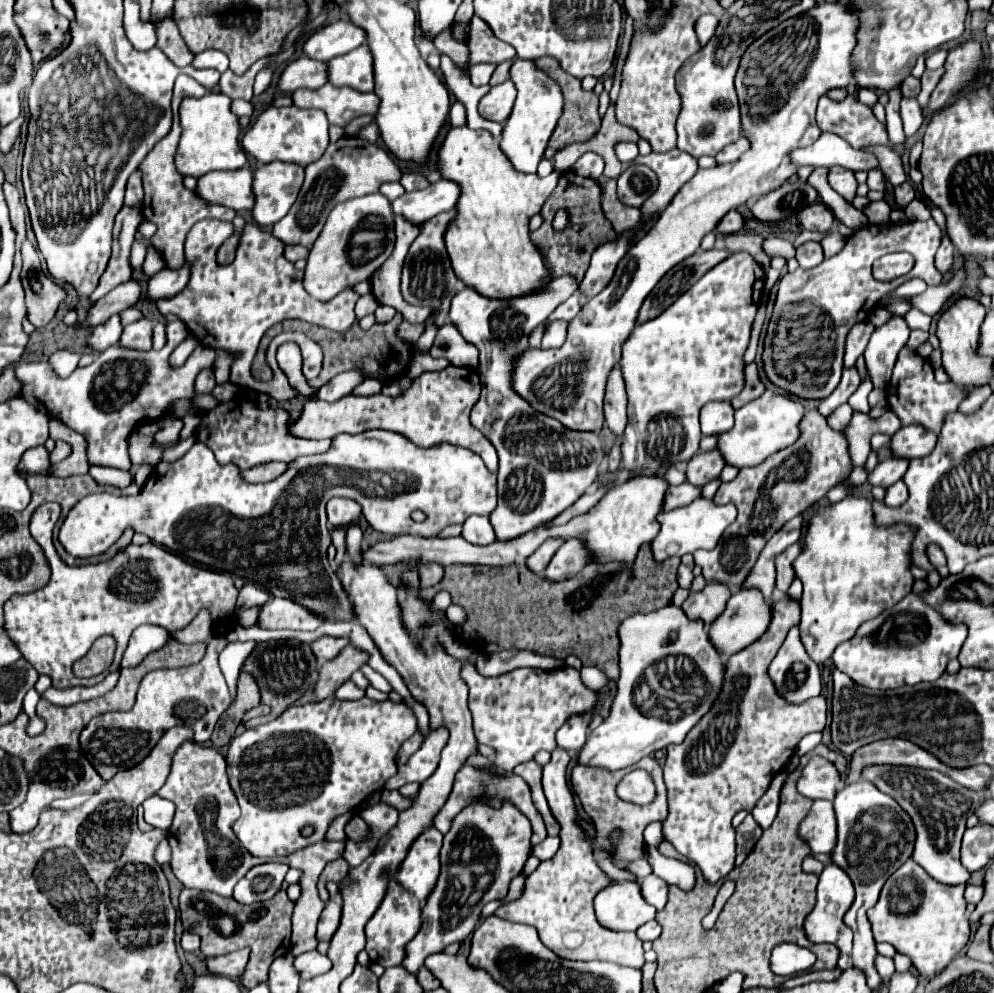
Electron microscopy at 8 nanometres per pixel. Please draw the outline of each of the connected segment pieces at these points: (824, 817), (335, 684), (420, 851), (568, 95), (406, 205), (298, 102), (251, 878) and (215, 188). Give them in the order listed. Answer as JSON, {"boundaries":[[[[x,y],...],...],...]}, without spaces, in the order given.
{"boundaries":[[[[819,800],[813,804],[807,816],[801,820],[799,836],[807,842],[811,852],[831,853],[837,841],[837,824],[833,804],[829,800]]],[[[345,646],[333,660],[325,662],[319,668],[319,680],[313,690],[315,700],[325,700],[333,696],[333,692],[349,680],[349,676],[359,670],[367,662],[367,654],[361,650],[355,650],[353,646]]],[[[427,828],[417,840],[411,844],[407,858],[401,862],[397,870],[397,882],[413,892],[421,902],[431,892],[439,876],[439,848],[443,834],[437,828]]],[[[539,58],[535,60],[537,68],[545,68],[545,72],[549,72],[549,76],[553,76],[553,80],[557,80],[561,92],[563,92],[563,114],[561,114],[561,120],[557,122],[557,128],[553,130],[553,136],[549,140],[549,146],[545,150],[545,158],[553,158],[557,150],[565,148],[567,144],[573,144],[573,142],[587,142],[591,140],[599,128],[601,128],[601,116],[599,116],[599,96],[593,92],[593,90],[583,90],[581,86],[581,80],[575,78],[575,76],[569,76],[567,72],[563,72],[557,64],[557,60],[553,58]]],[[[439,180],[425,190],[409,192],[391,202],[393,214],[405,216],[405,220],[413,220],[413,224],[421,224],[439,212],[453,210],[459,198],[459,186],[449,180]]],[[[325,84],[317,90],[297,90],[291,94],[293,104],[297,108],[319,108],[327,114],[329,124],[345,126],[349,120],[355,120],[357,116],[375,114],[379,98],[369,92],[361,94],[353,88],[335,88],[331,84]]],[[[277,862],[261,864],[261,870],[253,868],[247,876],[243,876],[237,882],[237,886],[233,890],[233,898],[241,904],[269,900],[281,888],[281,882],[283,882],[287,870],[289,868],[285,864],[277,864]]],[[[239,168],[229,172],[209,172],[197,180],[195,194],[207,204],[221,204],[233,210],[251,210],[253,170]]]]}

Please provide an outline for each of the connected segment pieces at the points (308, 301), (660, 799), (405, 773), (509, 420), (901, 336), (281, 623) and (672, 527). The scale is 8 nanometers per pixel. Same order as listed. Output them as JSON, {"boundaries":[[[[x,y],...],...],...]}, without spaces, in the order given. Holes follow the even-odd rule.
{"boundaries":[[[[213,218],[197,222],[191,228],[191,232],[187,236],[187,242],[185,242],[185,256],[191,262],[191,278],[189,278],[189,284],[179,294],[175,294],[173,298],[159,300],[157,302],[157,308],[159,308],[159,312],[163,316],[167,316],[167,314],[179,316],[185,322],[185,326],[195,334],[195,338],[201,344],[205,344],[209,348],[223,348],[223,350],[233,352],[235,354],[235,362],[231,366],[231,382],[233,384],[241,384],[241,386],[247,386],[251,390],[267,392],[271,398],[289,400],[291,396],[297,396],[297,392],[291,390],[287,384],[279,384],[277,380],[263,382],[263,380],[255,380],[252,376],[252,362],[257,353],[259,340],[265,334],[265,330],[271,328],[273,324],[281,322],[281,320],[285,320],[285,318],[299,318],[299,320],[305,320],[305,322],[311,322],[311,324],[317,324],[317,326],[323,326],[323,328],[329,328],[329,330],[335,330],[335,332],[345,332],[355,322],[353,308],[355,308],[355,302],[357,302],[359,296],[351,288],[347,288],[347,290],[343,290],[339,296],[335,296],[329,302],[313,300],[303,290],[303,284],[301,284],[303,272],[301,270],[295,270],[293,264],[283,258],[283,242],[277,240],[267,228],[259,228],[257,224],[247,224],[245,226],[243,236],[241,236],[241,242],[239,242],[239,248],[237,248],[235,260],[231,264],[225,264],[223,266],[223,264],[219,264],[215,260],[215,240],[227,240],[231,234],[233,234],[233,224],[231,222],[213,220]]],[[[647,756],[647,758],[643,758],[643,760],[639,760],[639,762],[637,762],[637,764],[635,764],[635,766],[633,766],[633,768],[627,768],[627,770],[617,770],[617,772],[607,772],[607,770],[601,770],[601,768],[589,768],[589,766],[575,766],[575,768],[573,768],[573,774],[571,774],[571,786],[573,786],[573,792],[575,792],[575,796],[577,796],[577,798],[579,798],[579,800],[581,800],[581,804],[583,804],[583,808],[585,808],[585,812],[587,812],[587,814],[589,814],[589,818],[591,818],[591,820],[593,820],[593,826],[595,826],[595,830],[597,830],[597,840],[599,840],[599,846],[601,846],[601,848],[603,848],[603,850],[607,850],[607,852],[611,852],[611,854],[613,854],[613,858],[615,858],[615,864],[617,864],[617,866],[621,866],[621,862],[631,862],[631,860],[635,860],[635,858],[641,858],[641,854],[643,854],[643,830],[645,830],[645,826],[647,826],[647,824],[649,824],[649,822],[653,822],[653,820],[663,820],[663,818],[665,818],[665,816],[667,816],[667,798],[665,798],[665,784],[663,784],[663,774],[661,774],[661,766],[659,766],[659,764],[657,764],[657,760],[655,760],[655,758],[651,758],[651,756]],[[633,768],[635,768],[635,770],[637,770],[637,768],[643,768],[643,770],[645,770],[645,772],[647,772],[647,774],[649,774],[649,776],[651,776],[651,778],[653,778],[653,784],[655,784],[655,790],[657,790],[657,796],[655,796],[655,800],[653,800],[653,802],[651,802],[651,804],[645,804],[645,806],[639,806],[639,804],[629,804],[629,802],[623,802],[623,800],[621,800],[621,798],[617,798],[617,794],[615,794],[615,784],[617,784],[617,782],[619,782],[619,780],[621,780],[621,778],[623,778],[623,776],[625,776],[625,774],[627,774],[627,772],[629,772],[629,770],[633,770]],[[613,828],[621,828],[621,830],[623,830],[623,840],[621,840],[621,842],[619,842],[619,844],[617,844],[617,846],[613,846],[613,844],[611,844],[611,842],[609,842],[609,840],[607,840],[607,834],[609,834],[609,832],[611,832],[611,830],[613,830]]],[[[437,728],[437,732],[431,730],[429,736],[425,738],[425,744],[421,744],[421,748],[407,760],[407,764],[397,768],[397,774],[389,778],[385,788],[397,790],[407,782],[422,783],[429,778],[437,770],[437,760],[439,760],[441,748],[445,748],[447,738],[449,738],[449,732],[445,732],[445,728]]],[[[561,276],[545,284],[541,292],[529,292],[529,296],[517,298],[487,298],[475,292],[475,288],[463,286],[451,300],[449,308],[449,322],[453,322],[465,340],[473,342],[479,352],[479,374],[481,374],[481,398],[471,410],[471,424],[481,430],[499,454],[499,472],[497,472],[497,508],[489,514],[491,526],[495,528],[497,540],[513,540],[533,528],[549,524],[557,518],[565,508],[569,508],[579,496],[587,492],[587,488],[595,482],[599,474],[599,466],[605,458],[605,442],[601,432],[581,432],[569,430],[561,422],[535,412],[523,398],[513,394],[511,390],[511,368],[513,360],[519,352],[527,348],[529,332],[541,324],[561,302],[565,302],[577,290],[577,282],[571,276]]],[[[891,316],[889,322],[877,326],[865,350],[865,364],[875,388],[883,388],[891,378],[899,350],[909,338],[909,328],[901,316]]],[[[271,598],[271,602],[261,606],[257,626],[261,628],[289,628],[289,630],[315,630],[321,626],[321,618],[307,612],[303,606],[293,604],[293,600]]],[[[697,498],[697,500],[693,500],[693,504],[671,510],[671,512],[661,512],[657,516],[661,530],[659,530],[657,538],[651,542],[655,562],[663,562],[671,556],[681,558],[683,554],[691,554],[699,548],[711,550],[717,544],[717,540],[721,538],[723,530],[735,520],[735,516],[737,516],[737,508],[733,504],[717,506],[717,504],[713,504],[711,500],[705,500],[705,498]]]]}

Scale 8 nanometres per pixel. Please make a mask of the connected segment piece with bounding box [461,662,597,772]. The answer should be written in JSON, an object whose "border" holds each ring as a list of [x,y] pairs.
{"border":[[[463,662],[461,678],[469,686],[469,710],[473,714],[473,732],[481,744],[495,750],[497,770],[511,772],[517,764],[533,760],[537,750],[553,750],[555,734],[573,714],[589,710],[597,694],[583,686],[575,668],[561,672],[541,672],[541,668],[517,668],[499,678],[477,674],[475,666]]]}

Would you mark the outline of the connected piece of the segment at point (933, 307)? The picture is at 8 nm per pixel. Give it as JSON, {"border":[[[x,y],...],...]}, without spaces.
{"border":[[[957,272],[955,278],[953,278],[949,284],[943,284],[943,286],[929,286],[923,294],[913,296],[913,298],[911,298],[911,304],[913,304],[917,310],[921,310],[921,312],[933,316],[935,312],[939,312],[939,310],[943,308],[943,304],[945,304],[947,298],[959,294],[961,284],[963,284],[963,272]]]}

